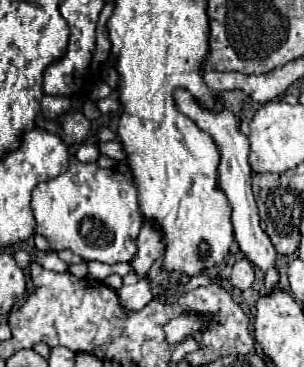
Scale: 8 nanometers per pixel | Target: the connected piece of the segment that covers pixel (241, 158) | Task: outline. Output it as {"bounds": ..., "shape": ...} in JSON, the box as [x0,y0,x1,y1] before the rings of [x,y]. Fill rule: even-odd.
{"bounds":[173,88,279,292],"shape":[[[175,88],[173,92],[175,98],[175,106],[179,108],[179,112],[183,112],[187,118],[191,118],[197,128],[201,128],[203,132],[207,132],[221,154],[221,162],[219,162],[219,190],[227,196],[229,204],[231,204],[231,222],[233,222],[233,238],[239,244],[241,252],[265,272],[265,290],[263,292],[271,292],[273,288],[277,288],[279,284],[279,272],[275,268],[275,248],[269,240],[269,236],[261,230],[259,226],[259,210],[251,192],[251,166],[249,166],[249,140],[245,134],[239,132],[237,128],[237,116],[227,110],[209,110],[203,108],[195,96],[191,96],[191,92],[187,92],[185,88]]]}

